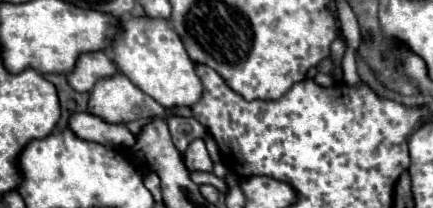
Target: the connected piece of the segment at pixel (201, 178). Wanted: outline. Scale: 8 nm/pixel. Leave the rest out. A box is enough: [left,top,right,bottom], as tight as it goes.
[190,172,222,190]

